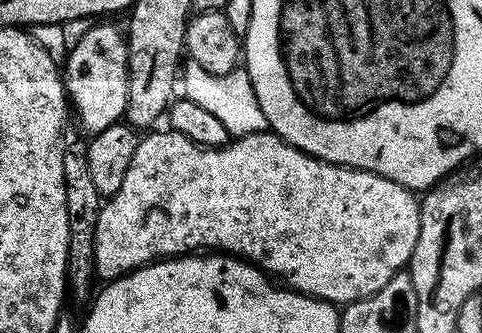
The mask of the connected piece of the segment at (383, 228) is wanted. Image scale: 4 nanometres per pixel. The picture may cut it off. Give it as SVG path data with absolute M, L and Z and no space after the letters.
M173 130L158 131L151 131L139 139L136 155L132 157L128 175L124 177L120 190L116 190L116 194L108 197L100 210L94 235L94 275L99 281L118 280L121 276L127 276L129 272L144 268L147 264L163 258L177 258L183 254L197 253L199 250L221 250L253 264L256 268L261 268L271 277L279 276L280 279L286 280L282 282L287 289L300 292L303 296L312 296L316 300L327 300L335 306L345 306L353 300L363 300L376 294L376 290L388 286L392 277L409 265L412 250L416 250L416 238L420 238L418 213L420 200L403 184L392 182L375 172L366 172L362 168L345 168L342 164L330 164L326 160L318 160L307 152L301 152L273 130L231 139L229 144L224 144L220 148L205 148L194 144L188 138L184 138L184 134Z

